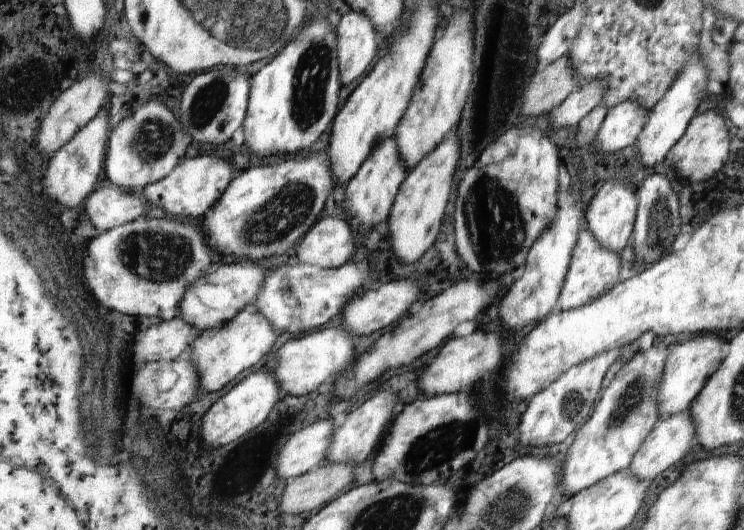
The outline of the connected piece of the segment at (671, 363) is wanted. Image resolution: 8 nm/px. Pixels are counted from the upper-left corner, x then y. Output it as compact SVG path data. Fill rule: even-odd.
M714 333L700 334L696 338L690 338L680 344L670 346L669 355L666 357L663 366L663 375L660 377L657 386L657 409L659 417L655 422L660 424L666 415L677 415L688 411L691 402L704 388L704 383L712 376L712 373L719 368L720 361L725 355L728 344L720 342Z

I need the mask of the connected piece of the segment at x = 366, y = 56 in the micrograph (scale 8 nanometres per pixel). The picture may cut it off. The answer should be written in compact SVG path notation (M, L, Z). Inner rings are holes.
M349 11L340 18L336 33L339 83L358 80L376 56L376 29L362 13Z

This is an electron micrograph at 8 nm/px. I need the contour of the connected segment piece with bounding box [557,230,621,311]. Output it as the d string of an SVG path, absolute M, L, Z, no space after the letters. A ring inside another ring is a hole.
M580 231L579 240L572 249L571 263L557 300L559 310L579 309L586 303L592 303L618 283L618 271L621 264L619 255L621 256L621 253L617 255L613 251L604 250L588 231Z

